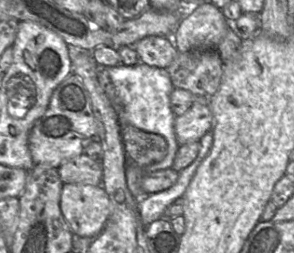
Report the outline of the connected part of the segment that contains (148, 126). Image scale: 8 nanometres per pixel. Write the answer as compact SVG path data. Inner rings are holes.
M138 62L132 66L123 64L114 67L98 65L97 71L98 73L101 71L106 71L108 73L108 77L115 86L122 101L125 119L131 125L142 131L161 135L166 139L168 144L167 154L163 160L146 167L139 167L135 164L127 165L127 186L134 198L139 201L148 195L142 188L144 174L172 168L176 153L180 147L174 129L176 116L171 109L170 103L170 95L174 86L166 68L154 67L142 62Z

